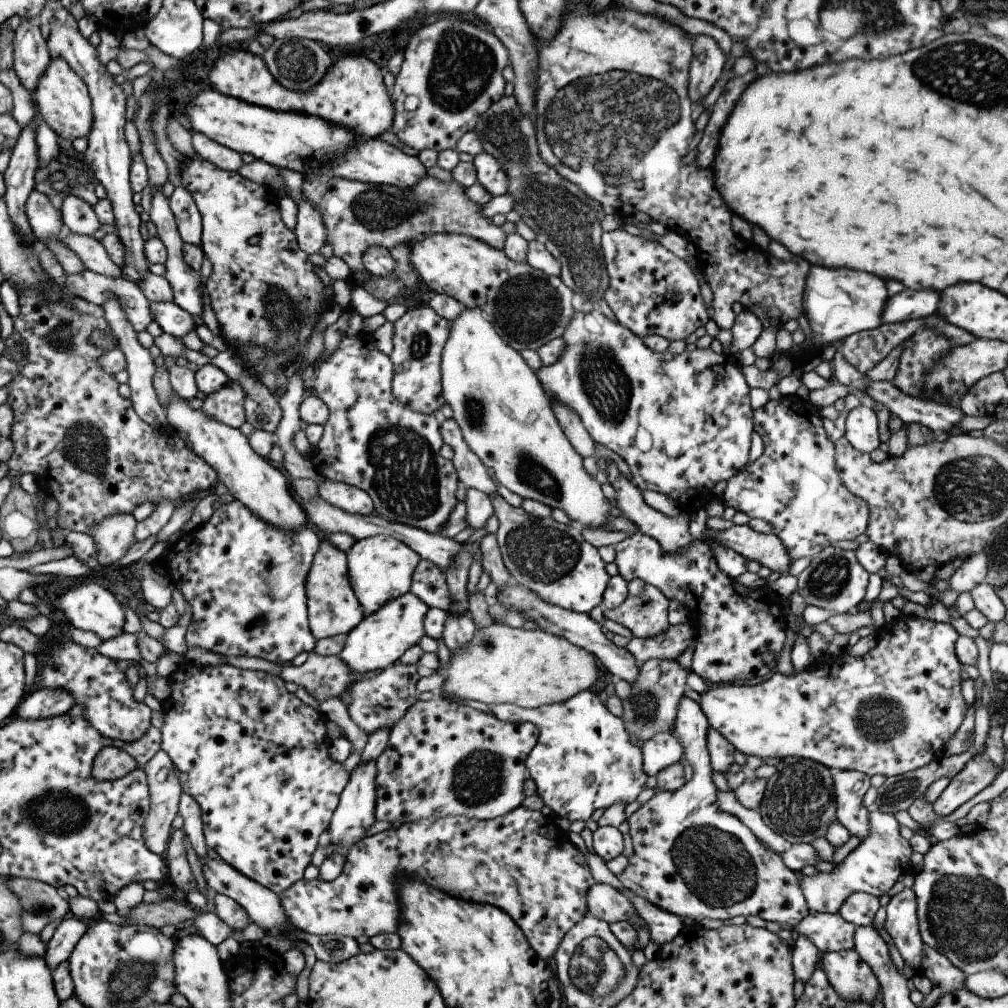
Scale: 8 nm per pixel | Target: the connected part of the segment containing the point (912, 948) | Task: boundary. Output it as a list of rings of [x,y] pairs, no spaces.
[[[904,888],[886,906],[886,931],[894,940],[904,963],[922,972],[924,944],[917,920],[917,901],[913,888]]]

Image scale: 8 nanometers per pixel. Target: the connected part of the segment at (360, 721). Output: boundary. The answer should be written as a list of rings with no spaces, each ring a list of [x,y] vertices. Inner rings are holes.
[[[400,661],[382,670],[374,678],[355,677],[350,688],[346,690],[352,702],[346,706],[352,721],[361,728],[367,736],[372,732],[392,728],[396,722],[406,715],[406,710],[419,701],[419,691],[416,688],[420,674],[414,665],[404,666]]]

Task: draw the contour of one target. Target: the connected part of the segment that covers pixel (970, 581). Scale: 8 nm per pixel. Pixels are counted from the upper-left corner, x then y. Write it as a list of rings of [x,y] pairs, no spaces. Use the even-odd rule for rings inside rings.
[[[986,548],[978,554],[972,554],[970,558],[964,559],[962,566],[948,580],[948,590],[954,590],[962,594],[972,591],[980,582],[985,581],[988,572],[988,555]]]

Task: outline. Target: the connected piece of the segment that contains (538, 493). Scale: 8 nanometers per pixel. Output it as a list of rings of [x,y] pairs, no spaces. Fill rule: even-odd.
[[[462,308],[460,316],[450,321],[450,334],[440,360],[440,376],[442,398],[453,410],[451,419],[458,424],[469,450],[480,458],[486,468],[492,468],[500,486],[523,499],[563,510],[574,525],[584,528],[602,529],[610,514],[615,514],[613,502],[606,499],[601,485],[584,470],[582,456],[564,436],[535,371],[524,362],[520,353],[500,338],[480,308]]]

